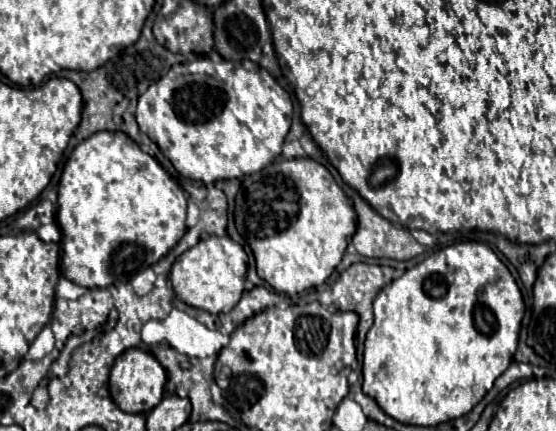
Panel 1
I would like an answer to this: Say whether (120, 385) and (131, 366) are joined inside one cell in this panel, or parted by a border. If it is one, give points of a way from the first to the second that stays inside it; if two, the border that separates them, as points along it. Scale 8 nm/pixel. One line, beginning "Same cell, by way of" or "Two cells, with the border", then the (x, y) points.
Same cell, by way of (125, 375)

